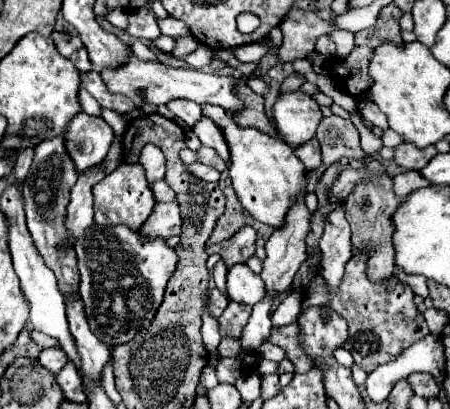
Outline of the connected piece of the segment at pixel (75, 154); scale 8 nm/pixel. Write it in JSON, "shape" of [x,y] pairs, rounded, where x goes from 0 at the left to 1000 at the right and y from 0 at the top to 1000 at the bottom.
{"shape":[[[176,274],[144,318],[149,333],[149,372],[167,391],[171,421],[220,401],[251,347],[247,308],[220,289]]]}

